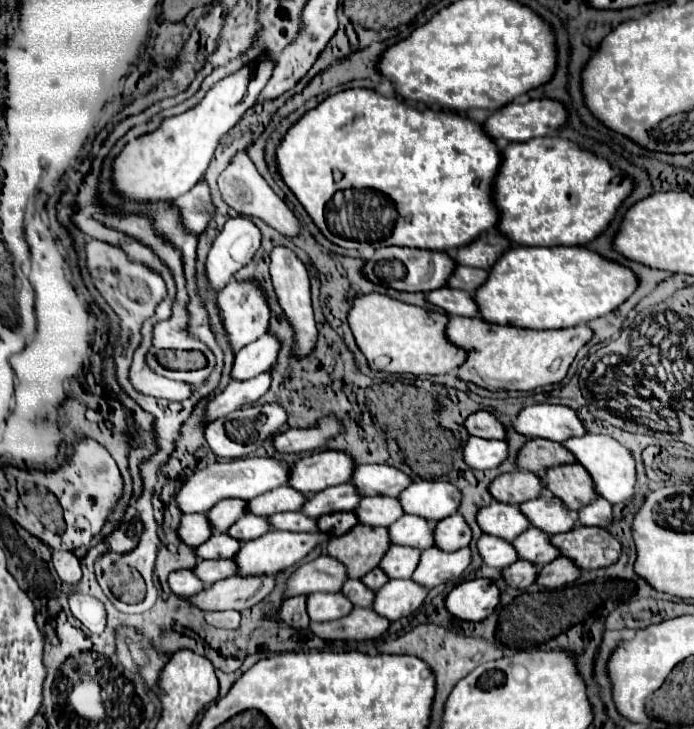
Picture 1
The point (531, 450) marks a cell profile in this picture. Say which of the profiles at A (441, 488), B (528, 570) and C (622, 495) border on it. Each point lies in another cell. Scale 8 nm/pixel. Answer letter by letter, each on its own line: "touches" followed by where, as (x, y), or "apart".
A: apart
B: apart
C: touches (570, 451)

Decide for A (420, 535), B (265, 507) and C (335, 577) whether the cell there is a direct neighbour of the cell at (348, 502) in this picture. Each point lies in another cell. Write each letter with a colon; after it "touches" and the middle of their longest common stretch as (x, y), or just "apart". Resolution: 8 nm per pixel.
A: apart
B: touches (305, 502)
C: apart

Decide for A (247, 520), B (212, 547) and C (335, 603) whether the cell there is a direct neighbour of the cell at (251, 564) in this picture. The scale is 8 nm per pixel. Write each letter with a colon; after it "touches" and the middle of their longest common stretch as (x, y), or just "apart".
A: touches (258, 537)
B: touches (238, 550)
C: apart

